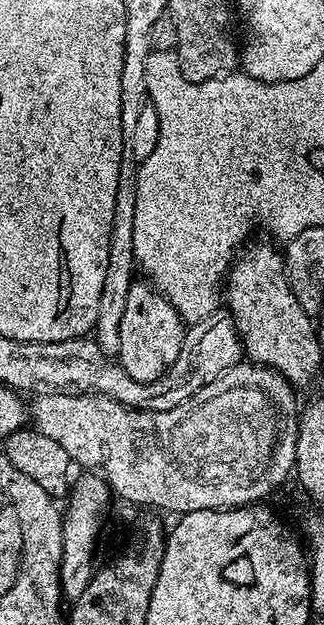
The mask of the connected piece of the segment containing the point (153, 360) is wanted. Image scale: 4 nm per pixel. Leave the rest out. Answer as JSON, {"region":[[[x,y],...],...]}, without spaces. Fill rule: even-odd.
{"region":[[[132,284],[125,300],[125,311],[122,312],[120,325],[120,349],[117,363],[127,374],[138,381],[152,381],[157,379],[181,355],[181,343],[185,332],[185,322],[177,315],[177,311],[150,284]]]}

